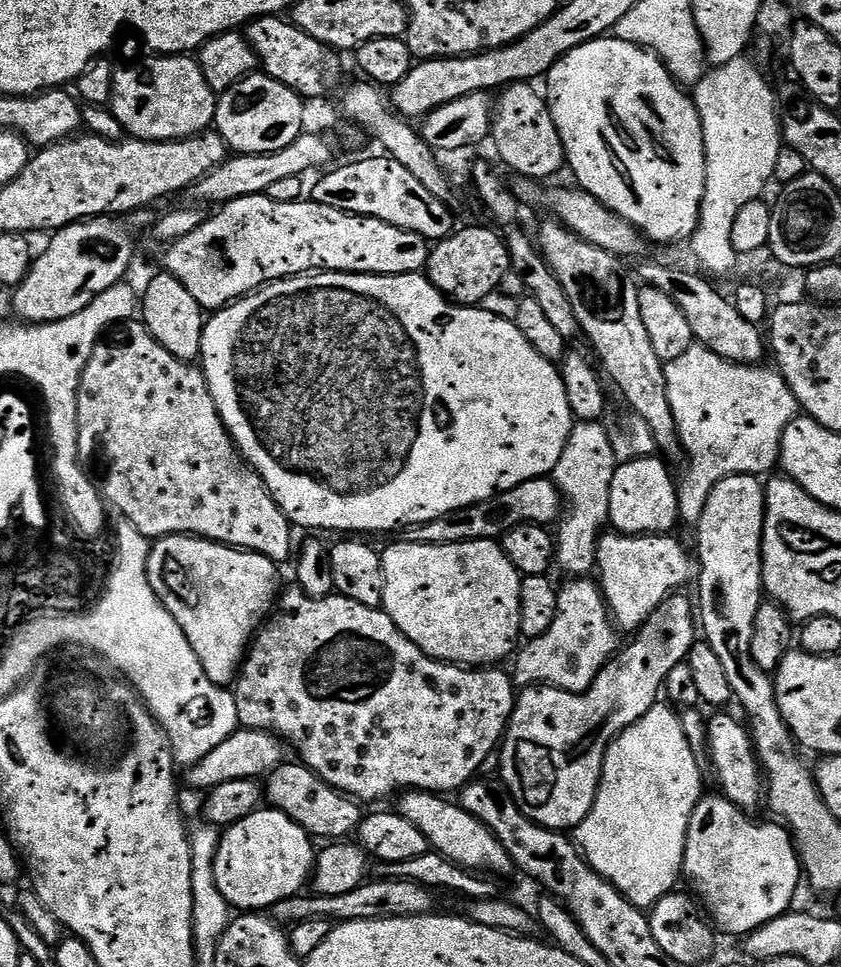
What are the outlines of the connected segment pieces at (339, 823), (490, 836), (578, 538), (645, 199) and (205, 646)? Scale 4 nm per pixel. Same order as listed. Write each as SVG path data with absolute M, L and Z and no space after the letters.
M285 762L277 766L273 772L268 773L266 777L266 800L271 807L277 808L282 814L289 816L294 822L298 822L298 826L302 826L302 830L306 830L308 835L313 838L319 836L328 836L333 841L340 842L357 831L362 819L361 805L353 800L351 796L340 792L334 786L330 786L321 776L314 774L314 770L310 770L305 764L299 762Z
M408 790L395 801L397 804L394 804L394 808L402 818L410 818L410 822L414 822L414 826L418 826L422 834L426 834L431 851L441 852L447 860L475 872L487 872L497 877L508 876L514 872L510 854L504 849L502 842L498 842L495 834L459 803L451 804L448 800L451 799L434 792Z
M600 420L573 423L566 450L562 450L562 458L558 458L558 466L551 474L566 501L566 511L559 521L560 533L557 531L554 536L556 564L572 578L587 577L595 569L596 547L600 545L600 537L609 523L610 482L614 482L618 461L612 445L612 432L602 425Z
M605 34L567 52L549 70L546 83L548 108L562 138L567 167L576 175L575 183L639 228L651 243L691 241L706 188L702 122L691 95L673 80L664 63L640 44Z
M161 536L149 547L150 586L178 626L182 626L182 634L186 634L186 642L190 642L194 654L198 654L198 662L202 662L202 670L206 670L210 682L228 686L235 681L260 625L268 619L278 599L276 568L277 561L267 560L262 554L201 540L199 536Z

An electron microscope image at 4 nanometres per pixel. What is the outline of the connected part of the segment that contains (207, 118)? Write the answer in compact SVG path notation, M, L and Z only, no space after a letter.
M152 54L149 60L133 68L117 67L112 73L112 99L110 111L118 118L125 133L137 140L184 140L209 131L216 118L218 94L210 90L200 69L199 59L188 54Z

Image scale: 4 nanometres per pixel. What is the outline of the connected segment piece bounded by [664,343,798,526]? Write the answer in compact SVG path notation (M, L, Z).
M693 343L686 354L667 361L664 366L666 374L666 394L670 394L670 410L674 410L674 422L678 426L680 446L683 455L688 455L688 469L684 477L679 477L676 485L678 510L681 521L686 525L699 525L704 503L708 495L722 482L722 478L731 476L763 477L763 472L771 473L780 462L782 434L786 426L798 415L796 396L790 390L775 367L757 366L755 364L735 364L701 344Z

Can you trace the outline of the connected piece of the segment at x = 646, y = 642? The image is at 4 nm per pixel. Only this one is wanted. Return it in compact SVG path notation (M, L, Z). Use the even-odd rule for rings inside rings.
M673 594L667 596L664 601L656 607L654 614L650 614L650 618L644 620L643 626L631 637L632 644L628 644L619 649L616 655L605 664L604 668L596 675L596 681L593 682L587 692L568 692L565 688L553 688L551 686L533 686L523 689L517 695L516 709L512 712L512 719L508 721L508 731L505 732L503 741L498 749L498 757L500 756L500 773L499 779L508 788L508 793L514 798L514 802L523 810L535 824L541 824L543 828L555 828L557 830L575 830L578 825L586 818L586 814L590 814L590 810L594 806L594 798L600 789L600 775L604 769L604 759L608 753L608 747L613 740L624 732L634 722L638 722L653 706L661 699L664 683L670 674L670 670L674 670L674 666L685 663L690 654L690 650L698 642L698 612L694 607L694 600L685 594Z

